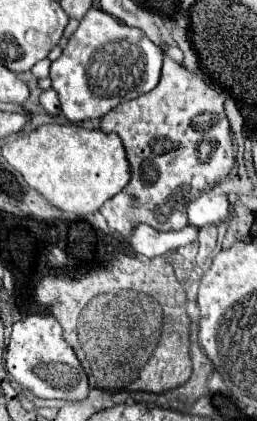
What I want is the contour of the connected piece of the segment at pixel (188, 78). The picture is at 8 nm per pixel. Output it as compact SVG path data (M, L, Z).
M165 59L161 81L151 93L145 93L135 101L123 101L123 105L117 105L111 109L111 113L107 113L107 117L101 119L101 131L113 131L121 137L131 167L131 179L125 189L105 201L101 207L101 215L111 229L119 231L121 235L129 235L139 223L147 223L163 231L177 231L187 225L187 205L209 187L223 181L235 165L235 145L223 113L225 97L227 93L207 77L189 73L179 63Z

